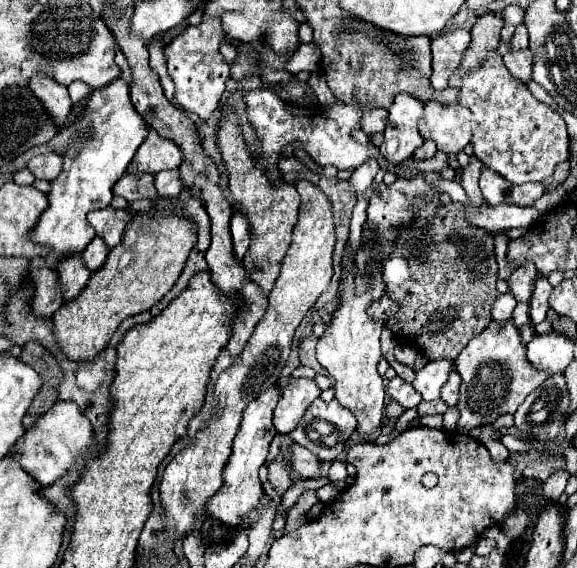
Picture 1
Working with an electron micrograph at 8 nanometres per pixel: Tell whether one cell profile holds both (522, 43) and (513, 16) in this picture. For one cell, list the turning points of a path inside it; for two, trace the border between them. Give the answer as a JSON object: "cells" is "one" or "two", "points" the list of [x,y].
{"cells":"two","points":[[509,43],[512,40],[516,27],[518,25],[521,25],[523,22]]}

